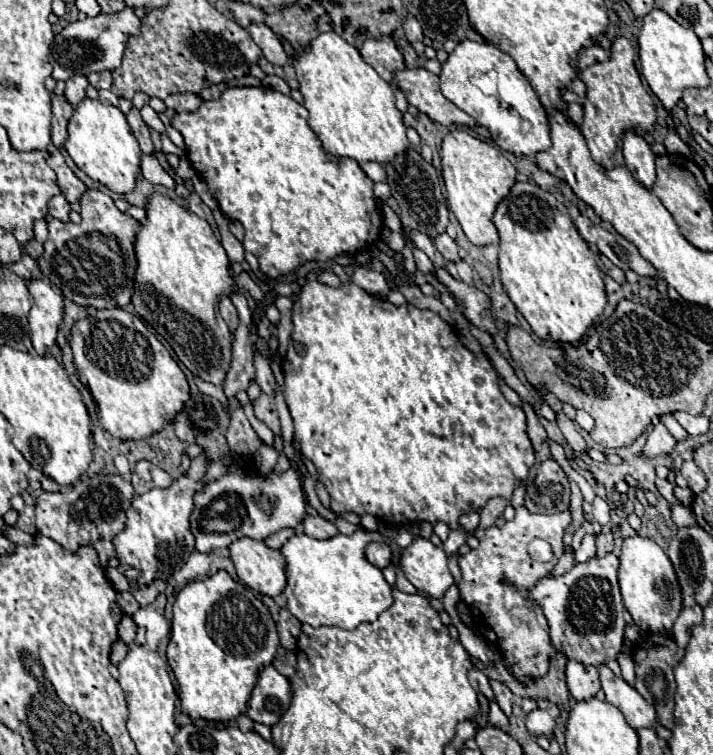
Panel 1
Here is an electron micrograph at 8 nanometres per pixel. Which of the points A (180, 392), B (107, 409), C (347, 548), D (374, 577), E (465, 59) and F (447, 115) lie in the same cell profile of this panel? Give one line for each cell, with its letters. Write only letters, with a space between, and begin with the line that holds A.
A B
C D
E
F

